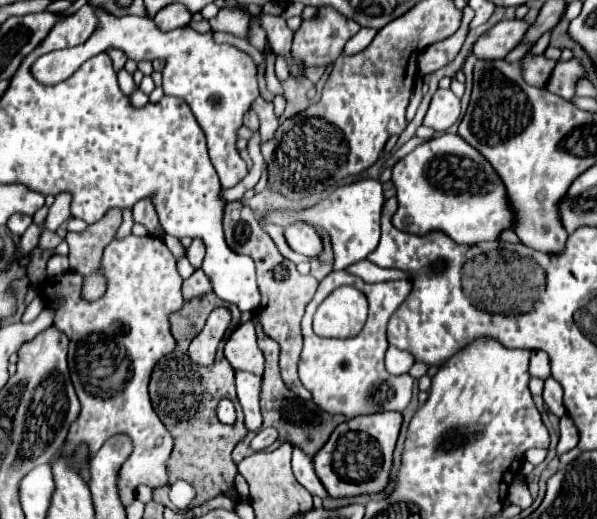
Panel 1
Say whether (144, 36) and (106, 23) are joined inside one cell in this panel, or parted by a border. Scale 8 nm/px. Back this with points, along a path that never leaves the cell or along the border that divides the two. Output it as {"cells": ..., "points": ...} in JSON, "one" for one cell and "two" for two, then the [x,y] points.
{"cells":"one","points":[[127,41]]}

